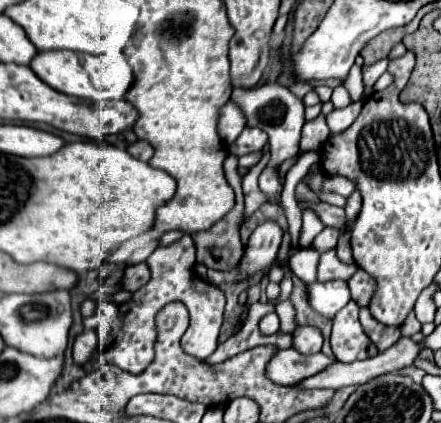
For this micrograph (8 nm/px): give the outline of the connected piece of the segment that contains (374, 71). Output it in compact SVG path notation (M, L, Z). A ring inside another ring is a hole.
M388 58L376 62L376 64L370 66L370 68L366 68L366 66L362 68L362 72L364 72L364 94L362 94L362 102L368 100L368 98L374 94L374 84L376 84L376 80L386 72L386 68L388 68Z

